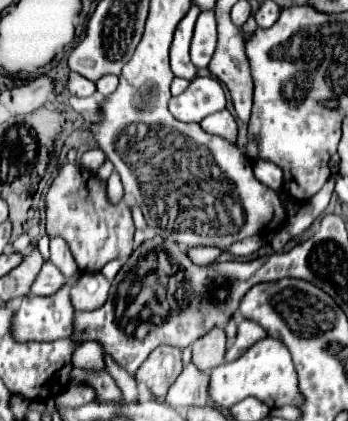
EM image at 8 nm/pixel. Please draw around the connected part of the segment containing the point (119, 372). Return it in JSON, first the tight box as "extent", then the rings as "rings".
{"extent":[104,353,138,399],"rings":[[[104,353],[104,365],[106,365],[106,371],[114,377],[116,385],[122,389],[122,395],[126,399],[138,399],[138,389],[136,389],[136,379],[132,379],[130,373],[126,373],[124,367],[116,365],[114,359],[110,359],[108,353]]]}

